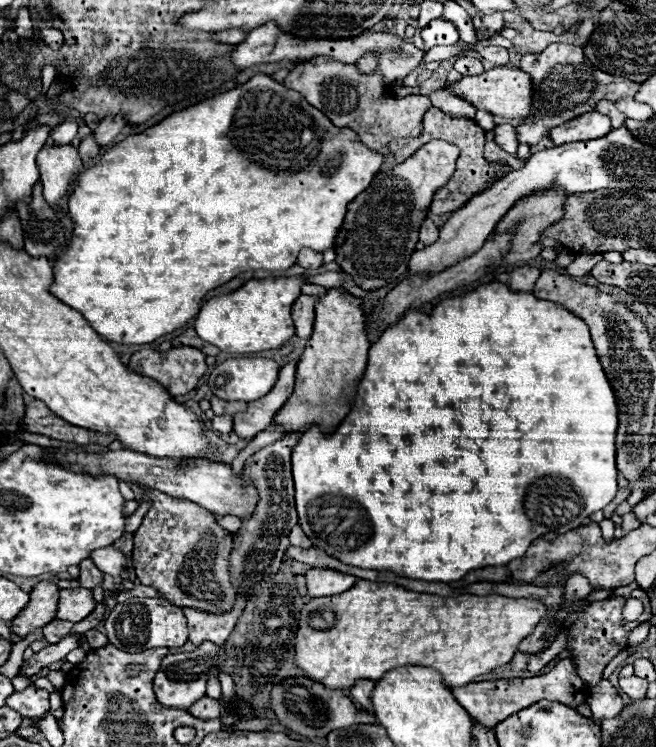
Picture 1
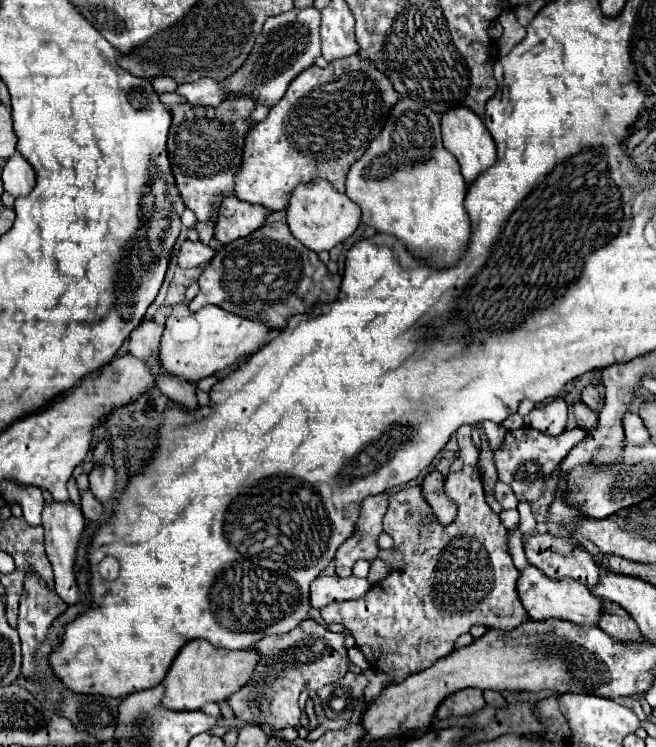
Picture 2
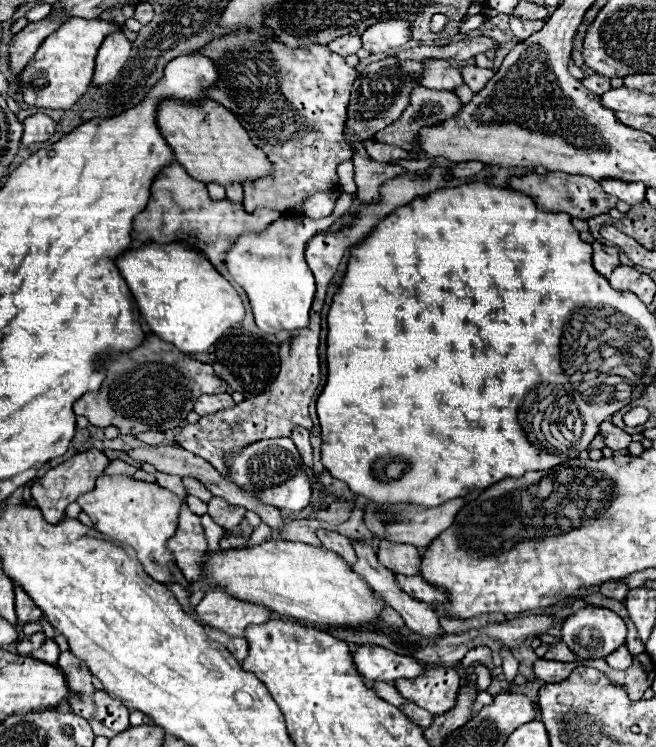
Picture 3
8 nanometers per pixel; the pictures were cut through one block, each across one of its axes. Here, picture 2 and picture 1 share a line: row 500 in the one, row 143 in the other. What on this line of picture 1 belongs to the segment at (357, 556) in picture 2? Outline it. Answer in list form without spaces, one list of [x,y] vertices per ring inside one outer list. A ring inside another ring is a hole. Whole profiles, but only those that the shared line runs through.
[[[312,58],[294,66],[284,78],[284,86],[298,90],[312,106],[322,110],[334,126],[352,128],[370,150],[382,150],[394,138],[414,138],[422,134],[422,112],[430,108],[430,100],[422,94],[396,98],[386,86],[382,72],[362,74],[356,64],[344,64],[328,58]]]

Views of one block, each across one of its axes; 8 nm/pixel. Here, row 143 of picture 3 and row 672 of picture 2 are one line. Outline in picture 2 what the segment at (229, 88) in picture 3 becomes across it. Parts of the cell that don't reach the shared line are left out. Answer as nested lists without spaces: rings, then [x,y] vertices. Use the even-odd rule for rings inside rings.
[[[304,620],[294,630],[282,636],[264,636],[256,644],[260,662],[248,684],[244,684],[234,696],[228,698],[230,708],[238,720],[268,724],[274,730],[300,728],[298,696],[304,688],[320,690],[326,684],[338,682],[348,672],[348,654],[344,646],[344,634],[334,634],[316,620]]]

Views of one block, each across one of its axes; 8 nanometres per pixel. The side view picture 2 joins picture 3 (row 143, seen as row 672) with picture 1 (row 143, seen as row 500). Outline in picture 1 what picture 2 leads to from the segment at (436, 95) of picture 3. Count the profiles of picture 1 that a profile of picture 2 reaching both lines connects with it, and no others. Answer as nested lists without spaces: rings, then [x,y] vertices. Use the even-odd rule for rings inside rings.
[[[428,108],[424,114],[424,132],[420,138],[398,138],[390,142],[390,154],[394,156],[394,162],[402,162],[406,160],[410,154],[414,154],[420,146],[424,146],[430,140],[446,140],[452,142],[460,148],[460,156],[456,162],[456,170],[452,174],[452,178],[436,190],[432,204],[430,204],[430,212],[432,214],[446,214],[446,212],[454,212],[456,208],[464,206],[478,190],[482,184],[490,182],[496,176],[496,170],[490,166],[490,162],[486,162],[484,158],[484,144],[486,144],[486,132],[476,124],[476,120],[472,118],[452,118],[448,114],[444,114],[438,108]]]

